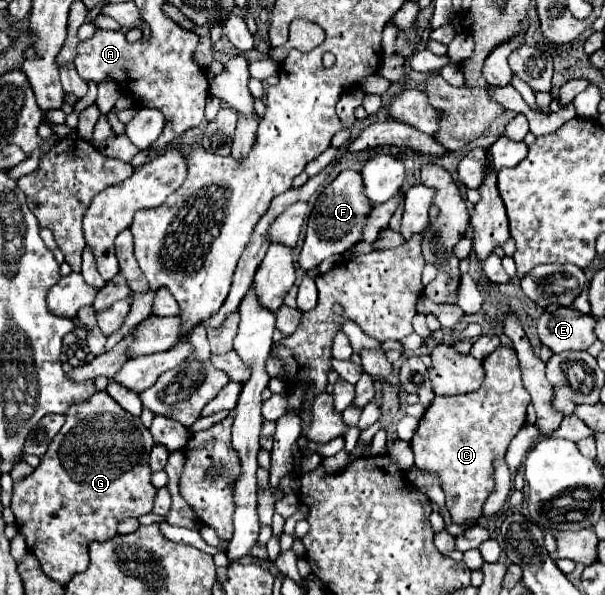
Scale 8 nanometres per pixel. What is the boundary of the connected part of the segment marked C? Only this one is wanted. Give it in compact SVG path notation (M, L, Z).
M501 345L483 361L483 365L483 385L467 395L435 397L411 439L415 467L439 475L447 509L457 525L477 523L481 517L483 503L493 491L491 461L505 457L509 441L525 423L525 409L531 401L527 389L523 387L519 361L513 349Z

